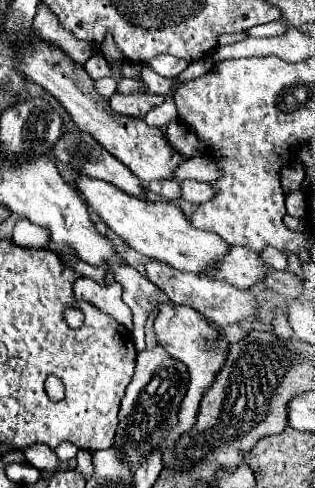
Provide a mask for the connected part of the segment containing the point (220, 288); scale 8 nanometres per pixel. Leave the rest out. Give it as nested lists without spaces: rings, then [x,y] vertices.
[[[146,261],[144,265],[146,269],[146,277],[158,285],[172,303],[176,305],[186,305],[192,307],[196,311],[200,311],[212,325],[230,325],[230,323],[238,323],[250,315],[256,313],[256,301],[248,291],[238,291],[234,287],[230,287],[228,283],[222,281],[212,281],[206,275],[192,275],[192,273],[184,273],[184,271],[176,271],[172,265],[168,263],[160,263],[160,261]]]

